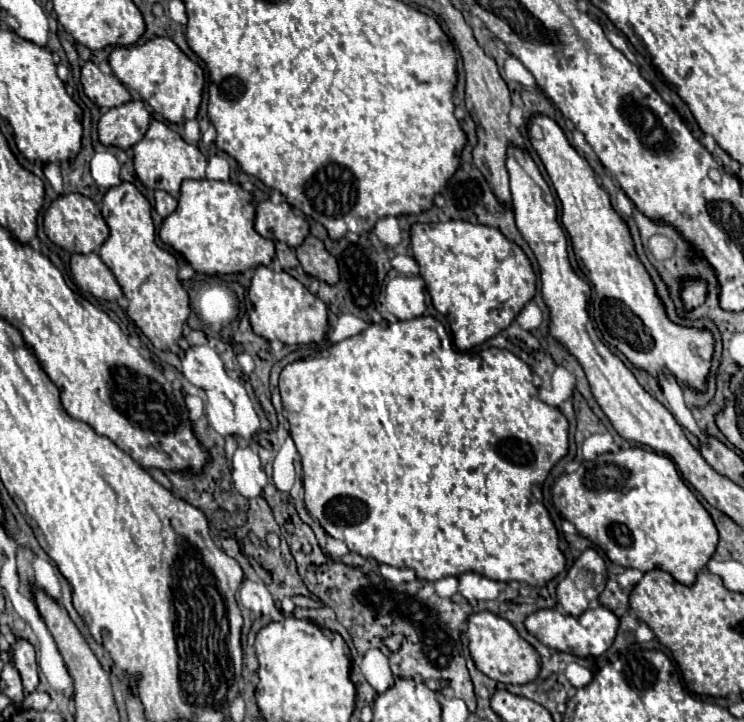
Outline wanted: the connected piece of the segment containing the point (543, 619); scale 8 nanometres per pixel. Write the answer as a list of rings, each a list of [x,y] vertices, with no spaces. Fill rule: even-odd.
[[[604,606],[588,608],[578,618],[574,618],[570,614],[560,614],[554,608],[546,608],[546,610],[538,610],[538,612],[530,614],[524,620],[524,626],[544,646],[560,650],[560,652],[574,654],[574,656],[580,656],[580,658],[586,658],[586,656],[600,656],[612,646],[616,630],[618,630],[618,620]]]

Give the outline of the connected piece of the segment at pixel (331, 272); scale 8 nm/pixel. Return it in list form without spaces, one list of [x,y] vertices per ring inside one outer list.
[[[308,236],[300,248],[296,248],[296,256],[300,260],[300,266],[308,276],[316,276],[318,280],[324,280],[328,284],[338,282],[338,264],[332,254],[324,248],[322,240]]]

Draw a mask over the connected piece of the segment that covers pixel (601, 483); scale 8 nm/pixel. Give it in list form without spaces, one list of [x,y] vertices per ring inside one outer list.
[[[628,448],[582,462],[576,472],[564,474],[556,480],[552,486],[552,502],[554,500],[554,506],[560,510],[560,514],[570,520],[584,538],[594,542],[610,562],[624,568],[638,568],[642,572],[660,568],[686,586],[696,580],[698,570],[706,566],[718,544],[718,530],[710,514],[684,484],[674,462],[668,456],[656,454],[652,450]]]

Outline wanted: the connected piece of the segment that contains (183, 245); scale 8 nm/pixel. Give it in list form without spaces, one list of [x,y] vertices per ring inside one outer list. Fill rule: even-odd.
[[[184,180],[178,208],[164,218],[158,234],[160,240],[182,254],[196,272],[238,274],[260,264],[268,266],[274,258],[274,242],[254,230],[254,214],[252,194],[234,182]]]

